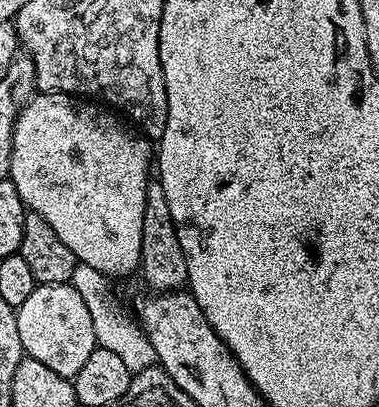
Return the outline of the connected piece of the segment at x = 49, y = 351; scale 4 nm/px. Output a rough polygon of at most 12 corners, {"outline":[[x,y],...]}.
{"outline":[[70,283],[36,285],[16,311],[24,353],[74,379],[97,349]]}

